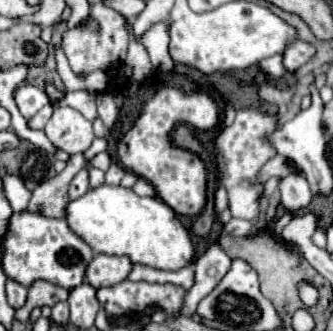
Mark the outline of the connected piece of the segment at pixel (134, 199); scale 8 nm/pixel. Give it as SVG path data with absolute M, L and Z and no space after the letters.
M99 185L83 197L69 201L67 223L95 253L129 255L133 263L143 263L155 269L177 271L191 263L193 245L189 231L177 219L175 211L159 197L141 197L133 189L121 185Z

